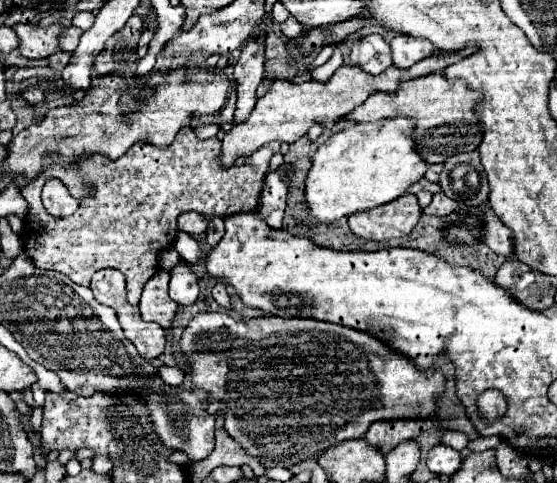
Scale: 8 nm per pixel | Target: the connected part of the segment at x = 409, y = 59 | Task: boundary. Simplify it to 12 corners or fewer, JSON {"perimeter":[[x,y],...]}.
{"perimeter":[[408,35],[392,37],[396,67],[410,67],[434,55],[428,41]]}

